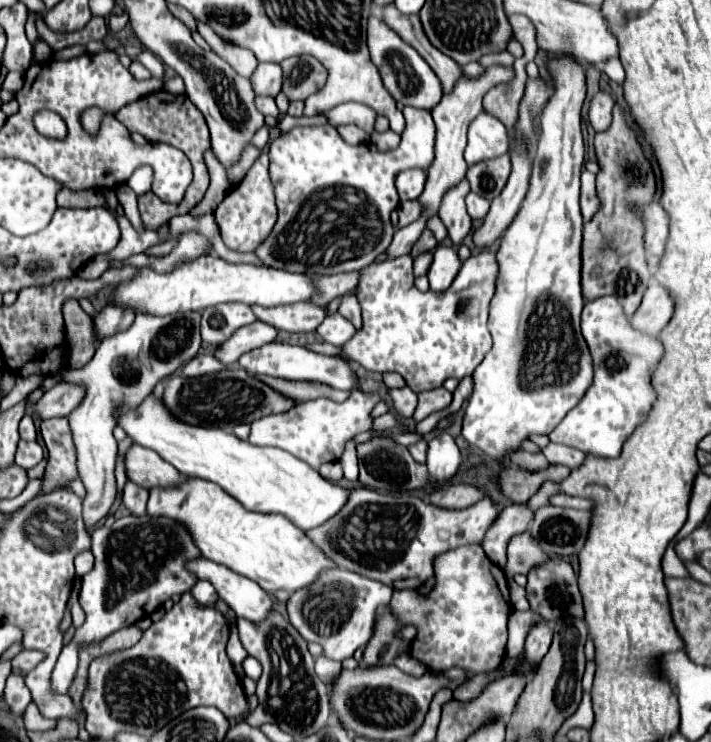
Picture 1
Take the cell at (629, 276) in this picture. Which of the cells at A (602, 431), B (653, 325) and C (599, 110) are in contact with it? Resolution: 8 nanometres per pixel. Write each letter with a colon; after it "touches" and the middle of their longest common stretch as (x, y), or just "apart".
A: touches (619, 304)
B: touches (641, 300)
C: touches (611, 120)

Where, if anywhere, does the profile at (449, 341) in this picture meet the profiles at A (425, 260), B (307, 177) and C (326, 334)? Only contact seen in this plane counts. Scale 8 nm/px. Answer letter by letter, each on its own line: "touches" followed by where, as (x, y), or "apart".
A: touches (413, 267)
B: touches (366, 266)
C: touches (349, 339)

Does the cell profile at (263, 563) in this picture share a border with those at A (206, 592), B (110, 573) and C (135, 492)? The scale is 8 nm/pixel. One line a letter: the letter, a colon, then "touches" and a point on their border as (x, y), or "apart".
A: apart
B: touches (182, 525)
C: touches (147, 502)

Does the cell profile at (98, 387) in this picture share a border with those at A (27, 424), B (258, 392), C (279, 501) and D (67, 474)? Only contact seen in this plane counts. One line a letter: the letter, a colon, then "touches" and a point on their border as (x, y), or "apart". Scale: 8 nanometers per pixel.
A: apart
B: touches (170, 375)
C: touches (128, 408)
D: touches (74, 445)

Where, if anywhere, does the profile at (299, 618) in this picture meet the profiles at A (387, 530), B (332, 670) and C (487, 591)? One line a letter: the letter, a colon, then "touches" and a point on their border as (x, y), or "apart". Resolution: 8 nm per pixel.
A: touches (366, 577)
B: touches (331, 658)
C: touches (391, 597)

